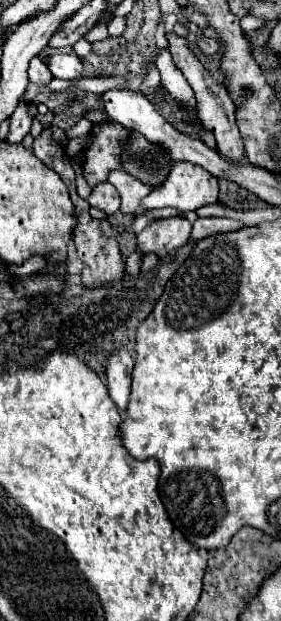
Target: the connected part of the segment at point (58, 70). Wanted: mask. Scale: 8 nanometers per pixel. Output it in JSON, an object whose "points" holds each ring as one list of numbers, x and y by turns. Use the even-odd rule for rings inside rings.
{"points":[[49,55,47,57,47,69,55,79,67,79,75,81,83,73,83,63,77,55]]}

